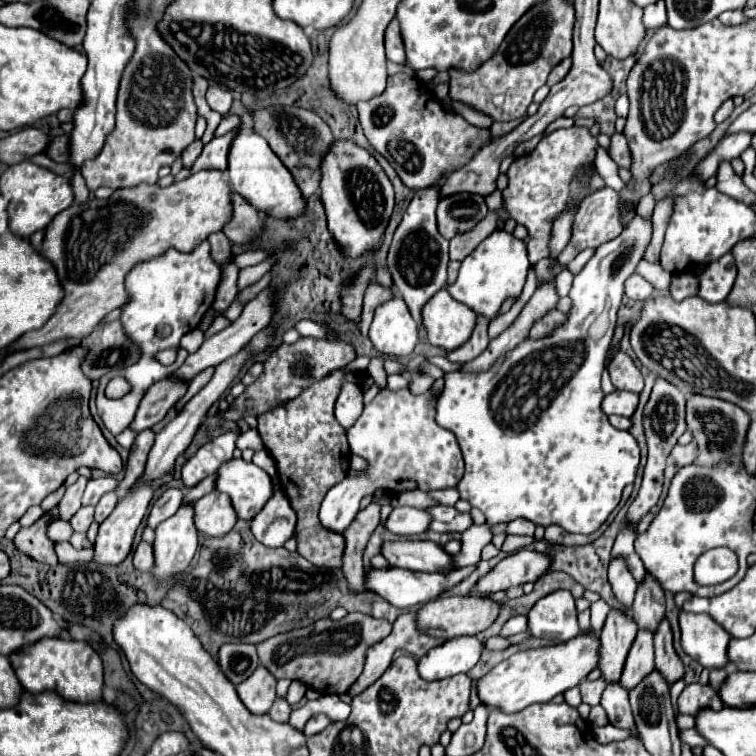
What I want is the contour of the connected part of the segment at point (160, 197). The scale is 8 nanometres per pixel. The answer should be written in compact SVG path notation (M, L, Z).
M202 169L196 175L192 173L188 179L176 181L164 189L156 185L138 185L118 189L110 199L88 199L84 205L72 203L68 209L64 209L64 213L58 213L58 217L54 217L54 221L46 227L40 251L42 257L46 257L54 265L58 279L64 287L64 299L60 301L56 313L40 329L22 335L12 345L12 349L22 351L32 347L44 347L48 343L64 339L86 339L104 315L126 303L124 277L138 261L164 253L166 247L176 247L182 251L194 249L200 241L208 239L208 235L222 231L224 225L230 221L232 213L232 189L228 185L226 173L220 169Z

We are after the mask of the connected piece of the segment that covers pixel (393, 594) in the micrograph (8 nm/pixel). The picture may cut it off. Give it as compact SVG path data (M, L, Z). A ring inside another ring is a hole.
M470 565L470 567L456 569L456 571L448 573L448 575L444 575L444 573L418 573L418 571L398 569L398 567L390 567L390 569L372 569L372 571L368 573L366 587L368 587L368 589L374 589L374 593L378 593L378 595L384 597L386 601L390 601L394 607L408 609L408 607L414 607L414 605L432 601L432 599L440 597L442 593L450 591L454 585L458 585L462 579L466 579L474 569L476 569L476 565Z

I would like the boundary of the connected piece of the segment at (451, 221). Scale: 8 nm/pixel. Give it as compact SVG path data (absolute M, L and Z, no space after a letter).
M454 193L438 203L438 231L442 237L452 239L458 233L470 231L482 217L486 217L488 207L482 195L474 193Z

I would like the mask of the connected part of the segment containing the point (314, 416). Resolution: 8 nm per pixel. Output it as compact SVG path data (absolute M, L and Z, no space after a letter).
M334 371L322 381L314 383L310 389L306 389L306 393L302 393L300 397L288 401L286 405L280 405L278 409L272 409L270 413L258 419L258 431L264 439L268 453L276 461L282 489L286 491L298 515L296 523L298 553L302 553L302 557L306 557L314 565L324 565L324 567L342 565L342 535L322 529L318 521L318 509L326 491L336 483L340 483L348 475L350 467L350 453L348 453L350 447L346 441L346 429L334 417L334 401L338 397L342 381L346 379L362 383L364 373Z

